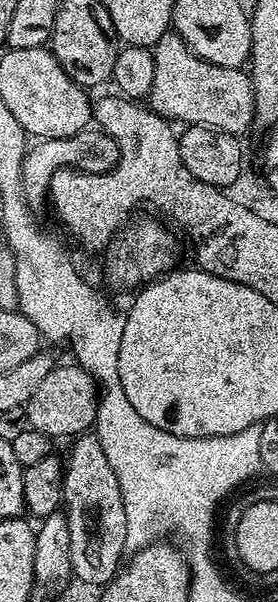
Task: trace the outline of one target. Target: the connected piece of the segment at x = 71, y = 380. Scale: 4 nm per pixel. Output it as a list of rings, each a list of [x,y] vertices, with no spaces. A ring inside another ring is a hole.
[[[75,362],[50,369],[26,405],[28,427],[53,438],[75,438],[87,433],[96,422],[98,385],[90,373]]]

